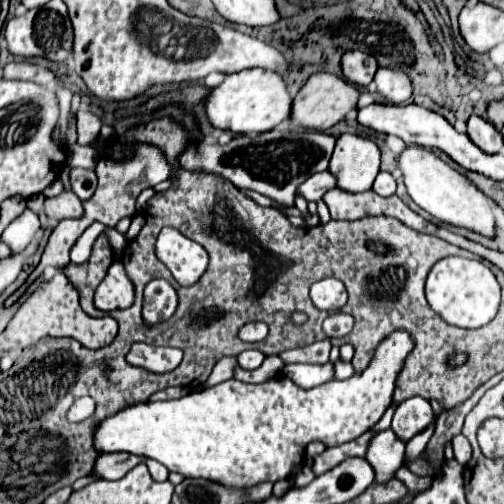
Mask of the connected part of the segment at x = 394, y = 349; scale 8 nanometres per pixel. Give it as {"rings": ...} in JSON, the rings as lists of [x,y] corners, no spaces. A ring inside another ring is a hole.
{"rings":[[[395,330],[381,340],[369,366],[363,372],[353,374],[347,380],[327,380],[311,390],[299,388],[287,376],[279,376],[263,384],[243,384],[239,380],[227,380],[213,388],[191,392],[177,400],[131,404],[97,424],[93,446],[99,454],[127,452],[145,456],[187,478],[207,478],[231,488],[249,488],[263,482],[277,482],[289,478],[293,466],[303,462],[305,446],[311,440],[321,440],[325,446],[339,446],[371,430],[391,406],[395,380],[413,348],[413,336],[407,330]]]}

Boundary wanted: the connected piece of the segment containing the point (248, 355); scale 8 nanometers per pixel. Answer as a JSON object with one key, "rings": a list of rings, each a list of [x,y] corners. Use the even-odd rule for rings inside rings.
{"rings":[[[245,350],[239,356],[239,366],[245,370],[255,370],[261,366],[261,362],[265,360],[265,354],[261,354],[259,350]]]}

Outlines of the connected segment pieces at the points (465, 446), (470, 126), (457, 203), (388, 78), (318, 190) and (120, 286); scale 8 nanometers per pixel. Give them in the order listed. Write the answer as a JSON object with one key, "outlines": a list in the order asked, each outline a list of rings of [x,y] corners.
{"outlines":[[[[457,434],[453,438],[453,452],[455,452],[457,462],[463,464],[463,466],[471,460],[471,444],[469,444],[469,440],[463,434]]],[[[475,114],[467,120],[467,136],[487,154],[497,154],[503,148],[501,132],[493,124],[485,122],[481,116]]],[[[421,146],[405,148],[403,154],[399,156],[399,166],[403,170],[407,192],[417,206],[421,206],[439,222],[465,228],[487,238],[495,238],[495,228],[497,228],[493,214],[495,202],[489,196],[485,196],[477,186],[469,184],[469,180],[461,172],[457,172],[439,156],[435,156],[433,152]]],[[[379,68],[375,74],[375,86],[379,94],[389,98],[393,104],[403,104],[413,94],[411,78],[405,72],[393,68]]],[[[325,170],[325,172],[317,172],[317,174],[309,176],[309,180],[303,182],[297,192],[303,194],[305,200],[315,200],[315,202],[319,202],[319,200],[323,198],[323,194],[325,194],[327,190],[333,190],[333,188],[337,188],[335,176],[333,176],[329,170]]],[[[111,266],[95,292],[95,308],[101,312],[129,308],[135,300],[135,286],[123,266]]]]}

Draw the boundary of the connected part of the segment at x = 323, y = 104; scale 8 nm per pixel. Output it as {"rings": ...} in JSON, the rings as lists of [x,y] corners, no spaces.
{"rings":[[[325,72],[313,74],[293,100],[291,120],[301,128],[311,128],[311,130],[323,132],[323,130],[339,124],[341,120],[345,120],[345,116],[351,110],[357,110],[359,108],[357,106],[359,96],[361,96],[361,92],[359,92],[359,88],[355,84],[349,84],[347,80],[343,80],[343,78],[335,76],[335,74],[325,74]]]}

